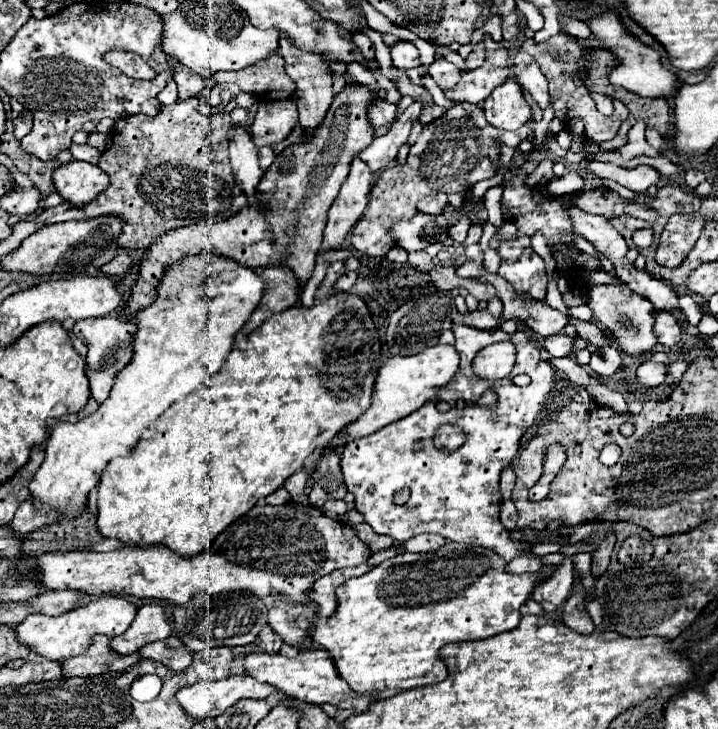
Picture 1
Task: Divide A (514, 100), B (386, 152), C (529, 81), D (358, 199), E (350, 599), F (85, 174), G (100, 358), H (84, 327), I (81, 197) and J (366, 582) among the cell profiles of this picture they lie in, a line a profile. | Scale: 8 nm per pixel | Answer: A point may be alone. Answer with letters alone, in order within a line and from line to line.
A
B
C
D
E J
F I
G H

